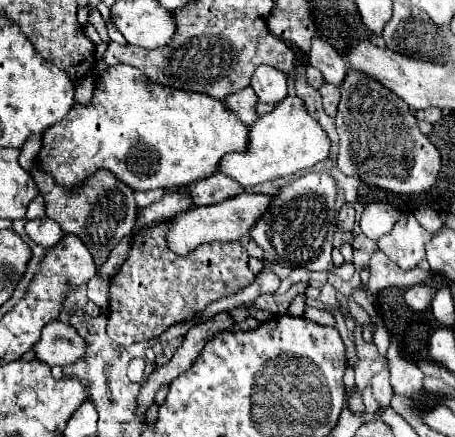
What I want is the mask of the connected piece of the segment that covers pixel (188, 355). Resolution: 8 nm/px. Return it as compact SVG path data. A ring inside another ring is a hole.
M219 312L219 314L215 314L211 320L193 326L193 328L187 332L183 344L177 348L175 356L173 356L165 366L155 368L155 372L153 372L153 374L147 378L147 382L143 384L143 388L141 388L139 396L137 396L135 414L145 416L147 408L155 402L157 390L159 390L165 382L173 382L177 376L181 376L185 370L189 370L191 364L195 362L195 358L199 356L199 352L203 350L205 342L211 340L215 334L227 330L231 324L233 324L231 316L229 316L227 312Z

